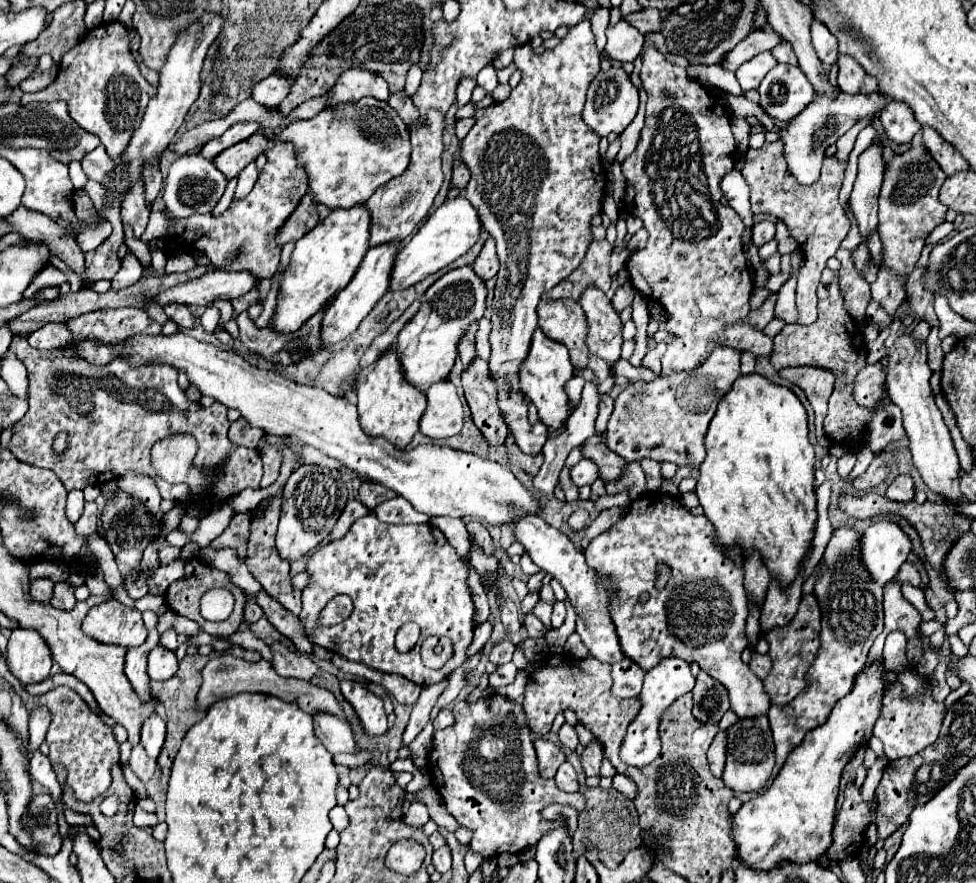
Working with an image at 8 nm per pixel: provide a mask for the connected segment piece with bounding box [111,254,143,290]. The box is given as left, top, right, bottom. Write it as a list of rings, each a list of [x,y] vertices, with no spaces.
[[[127,254],[123,258],[123,266],[121,270],[115,274],[115,278],[111,280],[111,286],[113,288],[127,288],[131,284],[135,284],[139,278],[141,278],[141,272],[143,272],[143,266],[141,262],[137,262],[137,258],[133,254]]]

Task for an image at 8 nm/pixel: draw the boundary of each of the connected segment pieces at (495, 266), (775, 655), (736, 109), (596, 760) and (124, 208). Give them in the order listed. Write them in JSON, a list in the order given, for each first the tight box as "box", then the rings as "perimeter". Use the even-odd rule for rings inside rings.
[{"box":[473,238,499,280],"perimeter":[[[489,238],[481,250],[481,254],[477,256],[475,264],[473,264],[475,272],[483,278],[489,280],[499,272],[499,258],[497,258],[497,250],[495,250],[495,242],[493,238]]]},{"box":[761,592,821,706],"perimeter":[[[811,592],[811,594],[803,596],[797,616],[787,626],[773,628],[773,630],[761,634],[769,642],[769,658],[773,662],[769,674],[763,678],[765,692],[769,694],[773,704],[785,706],[805,688],[805,672],[813,664],[817,650],[821,646],[819,632],[821,632],[821,610],[819,610],[819,602],[817,602],[815,594]]]},{"box":[727,94,775,131],"perimeter":[[[729,94],[729,96],[727,96],[727,106],[729,106],[729,110],[731,110],[731,116],[733,116],[733,118],[757,116],[757,118],[761,120],[761,123],[765,127],[766,131],[775,131],[774,123],[770,120],[767,114],[759,108],[759,104],[751,102],[751,100],[743,98],[743,96],[733,96],[733,94]]]},{"box":[581,742,603,776],"perimeter":[[[593,742],[585,748],[581,756],[581,766],[585,770],[585,776],[599,776],[599,766],[603,760],[603,748],[599,742]]]},{"box":[121,184,149,238],"perimeter":[[[135,184],[133,190],[127,194],[125,202],[121,204],[121,222],[133,228],[133,236],[139,238],[145,232],[147,218],[149,218],[149,206],[145,204],[145,188],[141,184]]]}]

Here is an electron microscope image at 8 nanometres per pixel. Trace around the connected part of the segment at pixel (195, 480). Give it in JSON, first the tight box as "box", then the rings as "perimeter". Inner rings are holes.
{"box":[151,434,213,492],"perimeter":[[[176,434],[155,443],[151,449],[151,460],[158,476],[169,484],[191,484],[199,492],[199,488],[213,480],[205,472],[197,472],[197,467],[192,465],[197,452],[197,442],[190,434]],[[169,466],[177,466],[169,470]]]}

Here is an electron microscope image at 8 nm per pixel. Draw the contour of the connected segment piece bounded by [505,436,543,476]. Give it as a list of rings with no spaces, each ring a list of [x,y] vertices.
[[[507,436],[505,440],[505,446],[507,446],[507,456],[509,456],[509,462],[513,466],[519,466],[523,472],[527,472],[529,476],[537,476],[537,470],[541,468],[541,462],[543,462],[543,452],[541,454],[521,454],[519,446],[513,442],[513,438]]]

